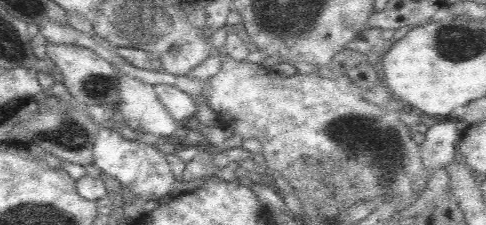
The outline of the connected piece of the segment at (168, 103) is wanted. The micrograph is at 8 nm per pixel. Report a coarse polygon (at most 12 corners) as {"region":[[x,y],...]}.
{"region":[[155,84],[159,101],[176,123],[197,115],[200,101],[167,84]]}

